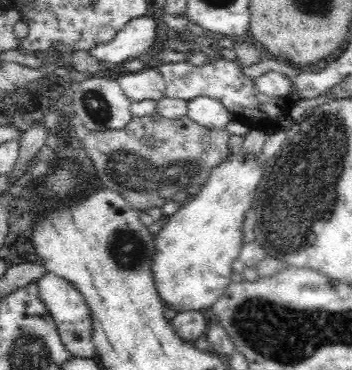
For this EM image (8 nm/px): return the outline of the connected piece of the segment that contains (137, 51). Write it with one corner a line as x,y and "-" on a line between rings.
151,16
133,18
115,35
113,41
100,44
88,52
111,66
123,64
130,59
142,59
149,55
156,43
157,34
157,23

